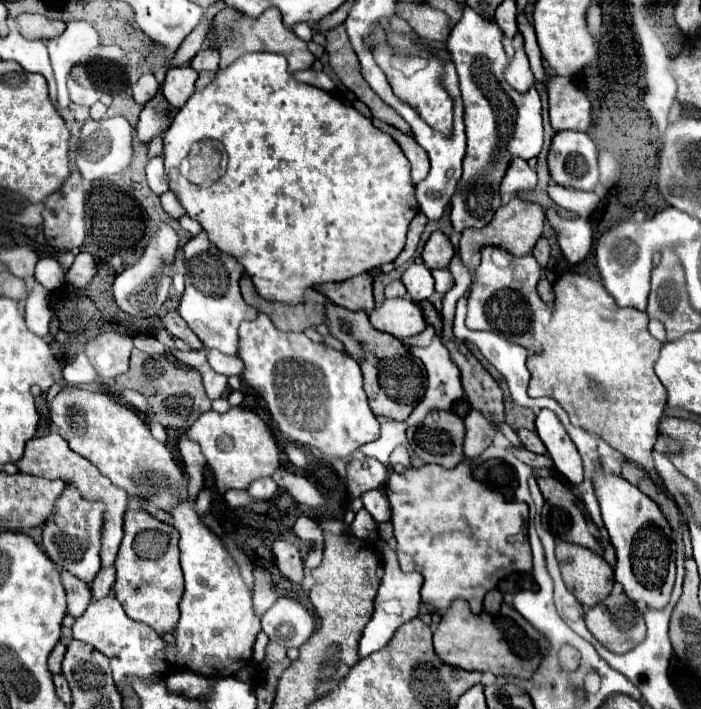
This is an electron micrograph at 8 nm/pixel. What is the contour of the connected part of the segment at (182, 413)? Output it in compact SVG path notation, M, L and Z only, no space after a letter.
M133 349L129 371L119 375L115 379L115 385L107 387L107 393L117 393L117 389L135 389L135 391L143 393L155 413L155 419L163 427L185 429L185 427L193 425L201 413L211 409L211 399L205 395L205 389L201 383L201 373L197 369L179 369L173 363L169 363L167 357L161 353L149 355L139 349Z

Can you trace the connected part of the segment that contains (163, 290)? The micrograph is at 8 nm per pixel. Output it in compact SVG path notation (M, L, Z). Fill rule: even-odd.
M159 223L153 237L149 239L143 257L129 269L125 269L123 273L119 273L113 281L113 297L115 303L121 311L133 315L133 317L153 317L159 313L161 305L167 301L169 297L169 289L173 283L173 261L175 261L175 253L179 247L179 235L171 225Z

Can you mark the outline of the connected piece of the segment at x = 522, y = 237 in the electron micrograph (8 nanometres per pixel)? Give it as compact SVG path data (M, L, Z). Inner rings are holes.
M513 197L507 205L501 205L497 209L497 213L489 221L489 225L485 225L483 229L469 227L469 229L463 231L463 237L461 237L461 243L459 243L459 255L465 261L465 265L469 265L471 271L479 265L479 249L483 245L503 247L511 255L519 255L519 257L527 255L527 253L531 253L531 249L535 247L537 239L543 233L543 221L545 221L545 213L543 213L543 209L537 203Z

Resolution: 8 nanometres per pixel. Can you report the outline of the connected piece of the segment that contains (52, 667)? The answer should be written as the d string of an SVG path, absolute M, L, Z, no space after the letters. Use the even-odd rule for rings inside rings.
M57 643L55 649L49 655L49 671L53 675L61 673L61 661L63 661L63 657L65 657L65 645L63 643Z

